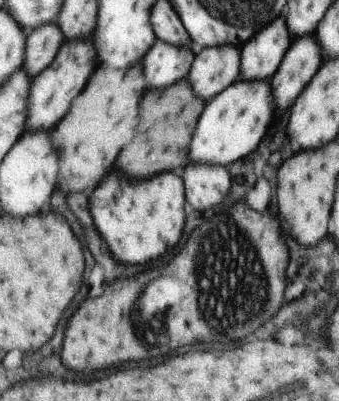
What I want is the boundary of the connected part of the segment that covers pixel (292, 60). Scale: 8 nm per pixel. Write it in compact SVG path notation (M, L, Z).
M316 33L294 39L294 44L288 49L281 67L271 78L278 117L291 110L298 96L312 82L312 76L316 76L322 66L322 46L316 40Z

